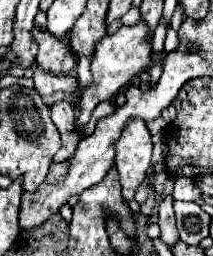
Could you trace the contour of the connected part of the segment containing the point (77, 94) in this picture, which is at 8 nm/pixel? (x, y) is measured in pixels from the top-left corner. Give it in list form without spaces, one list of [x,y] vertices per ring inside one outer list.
[[[142,20],[132,28],[122,26],[122,28],[118,28],[118,32],[114,32],[112,36],[104,36],[96,44],[96,52],[94,52],[94,60],[92,60],[92,76],[94,76],[92,86],[80,88],[80,84],[78,84],[74,92],[56,92],[56,94],[44,98],[44,106],[52,108],[60,100],[68,100],[68,102],[72,102],[72,106],[76,106],[76,102],[78,102],[80,116],[76,118],[76,128],[86,126],[90,116],[92,116],[92,110],[100,102],[110,100],[112,96],[116,96],[116,92],[126,82],[130,82],[134,76],[138,76],[140,72],[144,72],[150,66],[150,56],[152,56],[152,40],[148,40],[146,26],[142,26]]]

